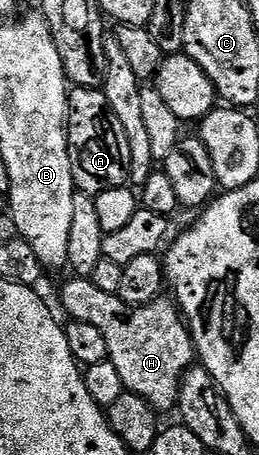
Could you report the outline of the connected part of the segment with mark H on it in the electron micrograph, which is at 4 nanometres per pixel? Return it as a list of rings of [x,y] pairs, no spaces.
[[[70,278],[62,288],[62,308],[70,320],[88,322],[96,326],[100,334],[104,334],[104,342],[108,342],[109,359],[116,366],[128,392],[142,396],[159,414],[173,413],[177,409],[180,381],[195,363],[196,351],[190,329],[173,299],[159,298],[151,304],[145,304],[143,308],[134,308],[131,304],[124,303],[118,295],[104,294],[104,290],[96,290],[96,286],[88,278]]]

